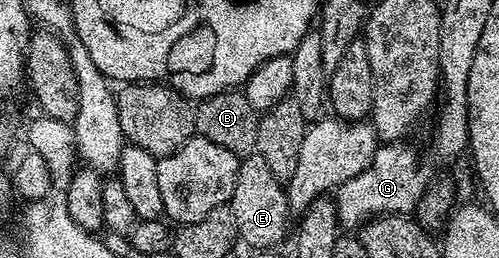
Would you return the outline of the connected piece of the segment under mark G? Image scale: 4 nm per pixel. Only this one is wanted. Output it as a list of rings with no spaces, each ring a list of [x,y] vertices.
[[[407,141],[385,142],[377,145],[374,160],[358,176],[346,180],[334,194],[339,225],[363,227],[373,216],[386,214],[411,215],[434,175],[420,154]]]

